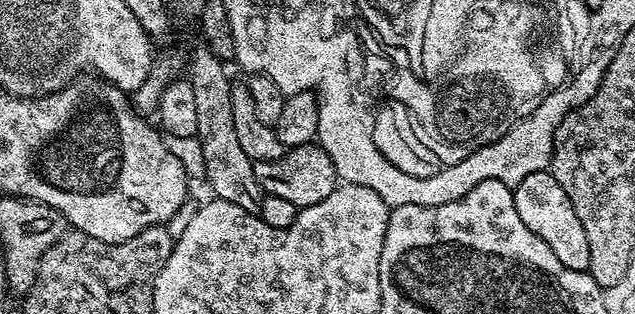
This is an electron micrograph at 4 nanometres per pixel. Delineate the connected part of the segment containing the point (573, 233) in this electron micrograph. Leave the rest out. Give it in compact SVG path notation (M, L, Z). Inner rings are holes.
M548 170L530 172L512 191L514 208L518 208L518 216L522 216L522 224L534 232L550 247L550 252L562 260L566 268L587 270L590 264L590 243L586 241L586 228L582 228L582 220L578 220L578 212L574 212L574 204L570 196L558 180Z

